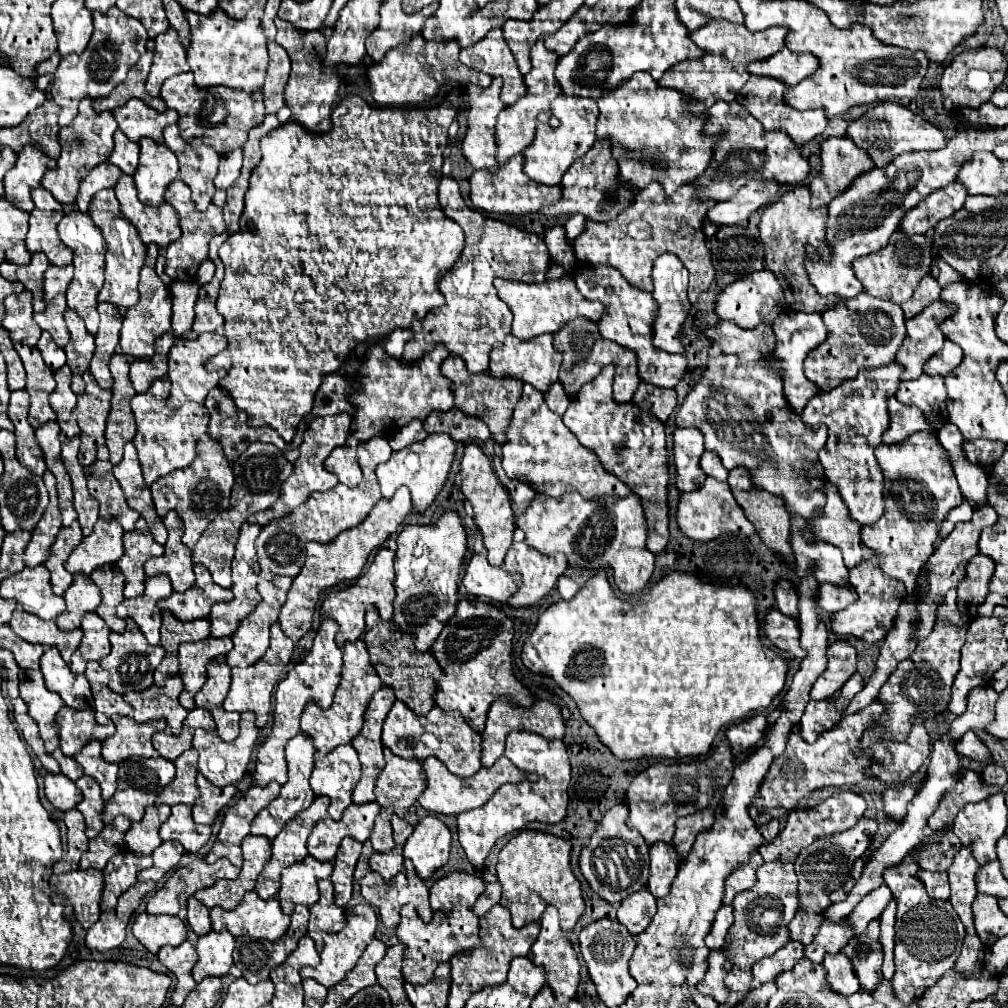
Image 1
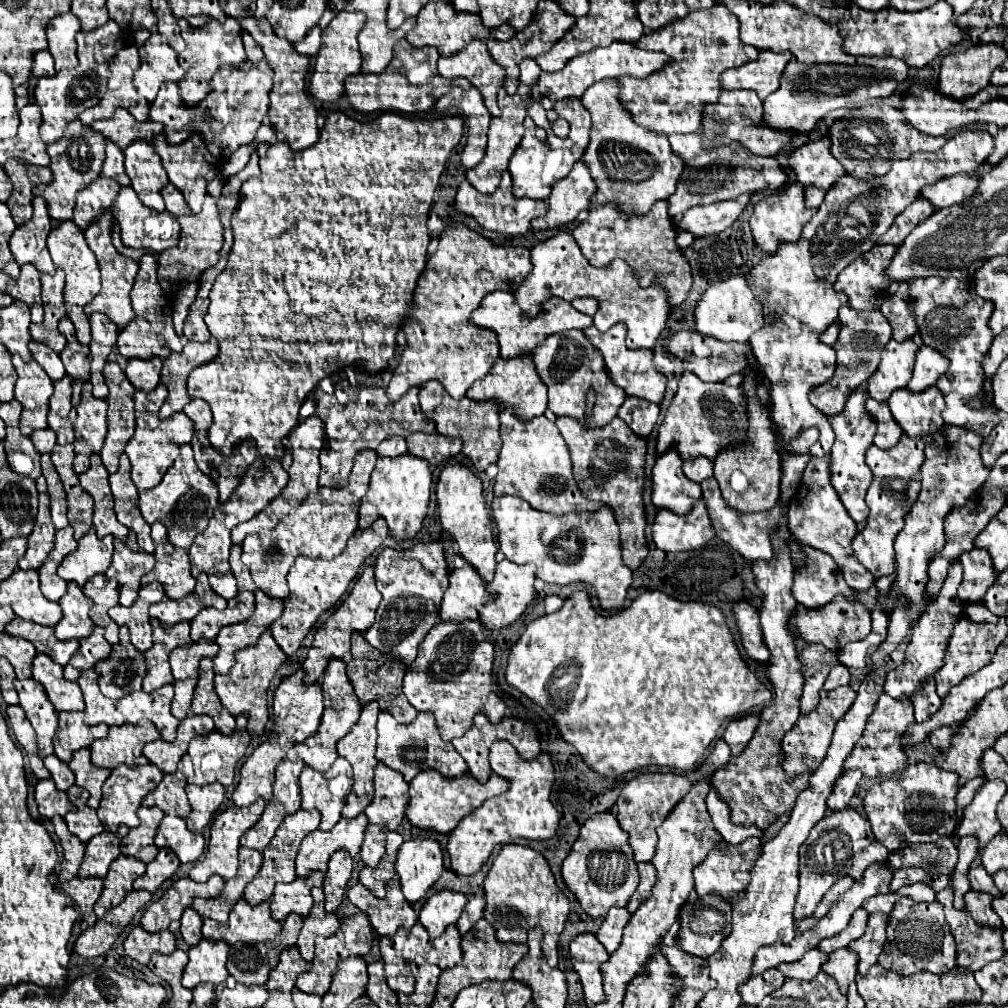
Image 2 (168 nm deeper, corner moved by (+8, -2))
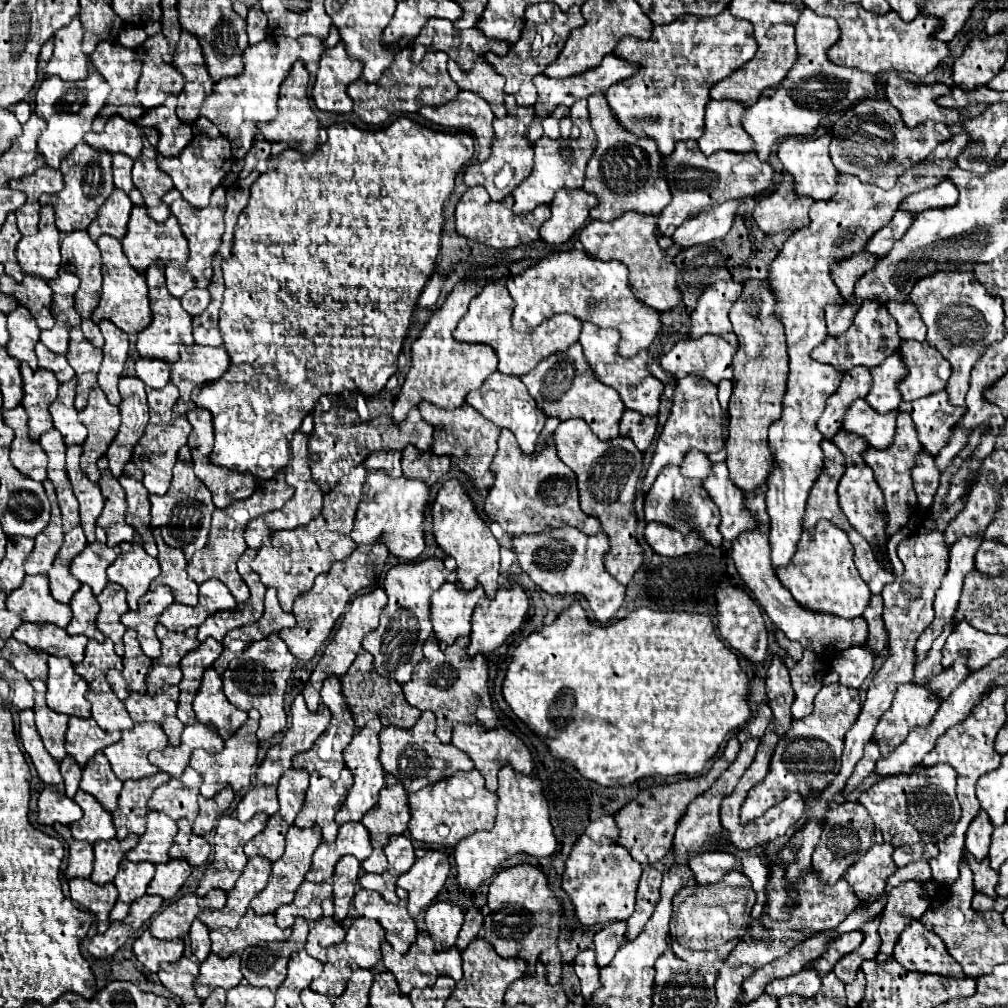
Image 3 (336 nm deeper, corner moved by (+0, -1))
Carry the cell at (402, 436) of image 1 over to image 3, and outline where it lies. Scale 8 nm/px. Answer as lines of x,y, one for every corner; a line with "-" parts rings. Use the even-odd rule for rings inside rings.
381,451
381,453
371,453
365,459
365,467
369,471
373,469
385,469
393,477
401,475
401,453
397,451

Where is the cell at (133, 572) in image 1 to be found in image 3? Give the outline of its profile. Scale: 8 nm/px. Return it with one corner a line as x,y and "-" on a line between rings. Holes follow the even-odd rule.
139,537
133,541
125,541
119,547
121,555
111,567
107,567
107,577
109,581
125,587
129,609
135,611
139,597
147,593
149,583
159,575
161,567
155,557
149,557
143,551
143,543

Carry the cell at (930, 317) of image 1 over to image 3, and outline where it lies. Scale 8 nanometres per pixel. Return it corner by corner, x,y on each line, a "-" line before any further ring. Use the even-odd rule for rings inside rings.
895,351
895,355
887,357
879,367
875,367
875,371
871,371
873,387
867,393
865,401
879,413
897,409
899,403
903,401
899,395
899,379
903,379
905,373
907,367
903,367
903,361
899,359
899,351

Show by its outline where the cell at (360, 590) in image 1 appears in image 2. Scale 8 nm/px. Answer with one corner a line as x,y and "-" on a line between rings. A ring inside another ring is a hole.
367,566
363,570
363,574
357,578
357,582
353,584
349,596
339,604
339,608
331,614
331,618
317,630
315,634
315,640
313,640
313,646
309,648
307,652
307,660
303,662
303,670
305,670
305,676
303,676
303,682
309,686
309,684
315,684
319,682
319,678
323,676
323,670
327,666
329,660
337,658
337,660
345,660
347,652
349,652
349,640
351,640
351,634
353,632
365,632
373,620
375,620
375,610
379,606
379,590
375,586
375,576
373,576
373,566

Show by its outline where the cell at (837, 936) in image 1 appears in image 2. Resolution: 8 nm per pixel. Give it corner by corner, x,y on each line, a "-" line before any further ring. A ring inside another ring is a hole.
813,948
811,952
807,952
807,956
803,956
803,960
795,964
779,964
779,972
785,978
797,978
797,980
809,982
817,976
823,962
827,962
827,954
817,952
817,948

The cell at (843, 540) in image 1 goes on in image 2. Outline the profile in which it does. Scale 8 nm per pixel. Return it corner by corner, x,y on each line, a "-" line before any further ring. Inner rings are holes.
827,454
823,458
811,458
805,468
801,486
789,504
789,530
801,544
827,552
837,564
841,564
847,584
857,592
865,592
875,584
877,578
867,568
863,568
863,564
859,564
859,560
855,560
855,554
851,552
851,540
855,538
857,528
851,516
847,516
843,504
839,502
839,496
833,490
829,478
831,478
831,456

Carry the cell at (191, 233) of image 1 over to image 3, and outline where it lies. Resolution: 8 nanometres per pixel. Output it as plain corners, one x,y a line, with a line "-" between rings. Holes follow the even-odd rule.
219,185
213,195
211,195
211,203
203,209
197,209
197,207
191,207
181,195
179,191
171,189
167,195
163,195
163,201
169,205
171,213
179,219
181,223
181,229
183,229
183,235
187,237
189,241
189,259
187,263
179,265
167,265
165,267
165,277
167,277
167,289
173,297
183,297
185,291
189,289
195,289
195,287
207,287
209,281
211,281
211,265
213,265
213,257
215,253
219,251
221,247
221,237
223,237
223,211
225,211
225,187

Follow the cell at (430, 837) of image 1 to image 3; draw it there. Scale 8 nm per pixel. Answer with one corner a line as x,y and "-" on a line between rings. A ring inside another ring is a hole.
429,849
423,857
415,859
413,867
397,881
399,887
409,891
409,913
417,917
443,889
449,875
449,859
443,851

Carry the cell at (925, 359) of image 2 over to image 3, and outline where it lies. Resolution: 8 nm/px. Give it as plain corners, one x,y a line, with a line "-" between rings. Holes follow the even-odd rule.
903,341
901,353
909,367
907,377
899,383
903,401
915,401
945,389
951,365
943,355
939,355
939,351
935,351
935,347
927,341

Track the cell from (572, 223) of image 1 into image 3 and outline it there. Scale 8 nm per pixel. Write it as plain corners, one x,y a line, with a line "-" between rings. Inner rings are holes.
579,249
551,251
547,257
543,257
537,265
529,267
521,275
509,277
507,289
515,301
513,327
517,331
529,331
557,313
571,313
583,321
595,323
597,327
617,329
621,333
619,353
623,357
633,357
641,349
647,349
661,329
661,313
635,299
629,287
629,271
625,263
601,261
-
589,297
599,299
603,305
589,309

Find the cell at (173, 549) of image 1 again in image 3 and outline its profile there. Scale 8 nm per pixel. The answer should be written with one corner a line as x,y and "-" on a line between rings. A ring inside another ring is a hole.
153,529
153,535
155,535
157,547
159,547
157,559
161,565
161,575
153,581
153,585
167,585
167,587
171,587
177,603
195,605
199,585
193,579
189,579
189,575
187,575
187,559
183,555
183,551
179,551
175,547
167,547
159,529

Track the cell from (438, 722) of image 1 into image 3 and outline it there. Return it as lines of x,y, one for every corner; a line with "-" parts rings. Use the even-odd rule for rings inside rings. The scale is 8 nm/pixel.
431,711
421,713
421,719
417,721
415,727
411,729
401,729
401,727
383,727
379,733
381,739
381,753
379,753
379,761
385,769
385,773
391,773
393,777
397,777
407,793
415,793
419,789
423,789
425,785
433,785
441,779
451,777
457,771
471,771
473,763
471,759
459,751
455,745
443,745
437,741
435,735
435,715
431,715

